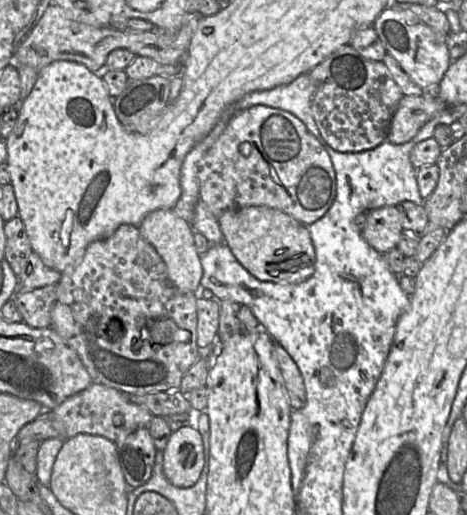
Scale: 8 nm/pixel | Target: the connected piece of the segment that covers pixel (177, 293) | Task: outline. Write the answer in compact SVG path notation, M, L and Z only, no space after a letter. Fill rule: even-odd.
M122 224L108 238L97 240L89 244L82 257L74 264L68 266L57 283L57 297L51 310L52 325L63 341L71 347L80 357L82 363L90 374L93 382L101 383L115 388L126 394L144 395L155 392L178 391L184 373L195 363L199 357L197 346L197 308L194 292L180 289L170 279L166 265L155 248L148 243L140 234L138 226L133 224ZM172 321L181 330L189 332L189 339L186 342L177 340L155 342L149 337L149 322Z

